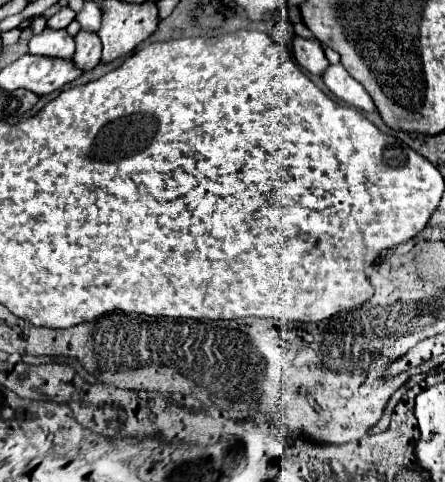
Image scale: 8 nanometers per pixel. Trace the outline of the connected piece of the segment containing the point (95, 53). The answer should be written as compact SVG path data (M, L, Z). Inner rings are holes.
M80 30L74 36L76 42L76 52L74 52L74 64L82 70L90 70L100 62L100 54L102 54L102 44L96 32L88 32L88 30Z

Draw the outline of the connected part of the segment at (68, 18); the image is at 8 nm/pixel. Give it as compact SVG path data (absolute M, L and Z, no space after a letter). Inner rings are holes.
M64 6L58 14L48 18L48 26L50 28L66 28L74 20L74 16L76 16L76 12L70 6Z

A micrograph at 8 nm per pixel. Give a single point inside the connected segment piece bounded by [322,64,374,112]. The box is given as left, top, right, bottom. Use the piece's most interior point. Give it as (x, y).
(342, 85)

